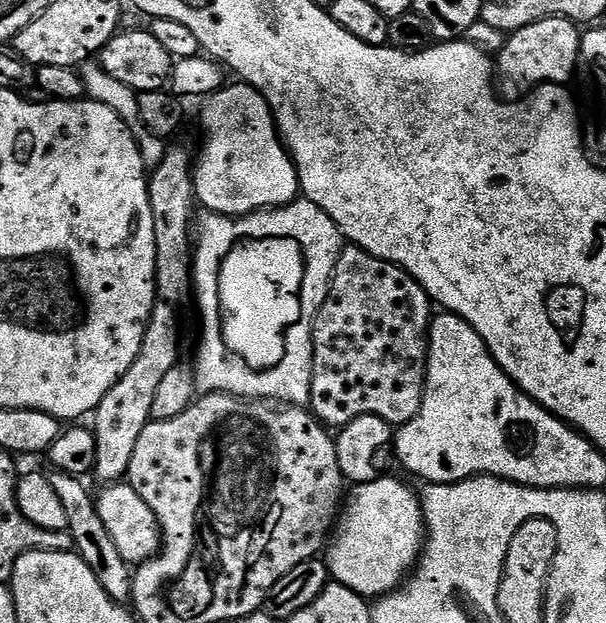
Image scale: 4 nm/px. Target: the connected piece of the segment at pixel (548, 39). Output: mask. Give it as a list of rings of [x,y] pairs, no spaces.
[[[548,16],[545,20],[535,22],[531,26],[523,26],[523,30],[512,33],[509,40],[495,56],[495,68],[509,84],[542,84],[568,85],[569,79],[579,72],[581,63],[581,38],[583,32],[578,25],[567,18]]]

